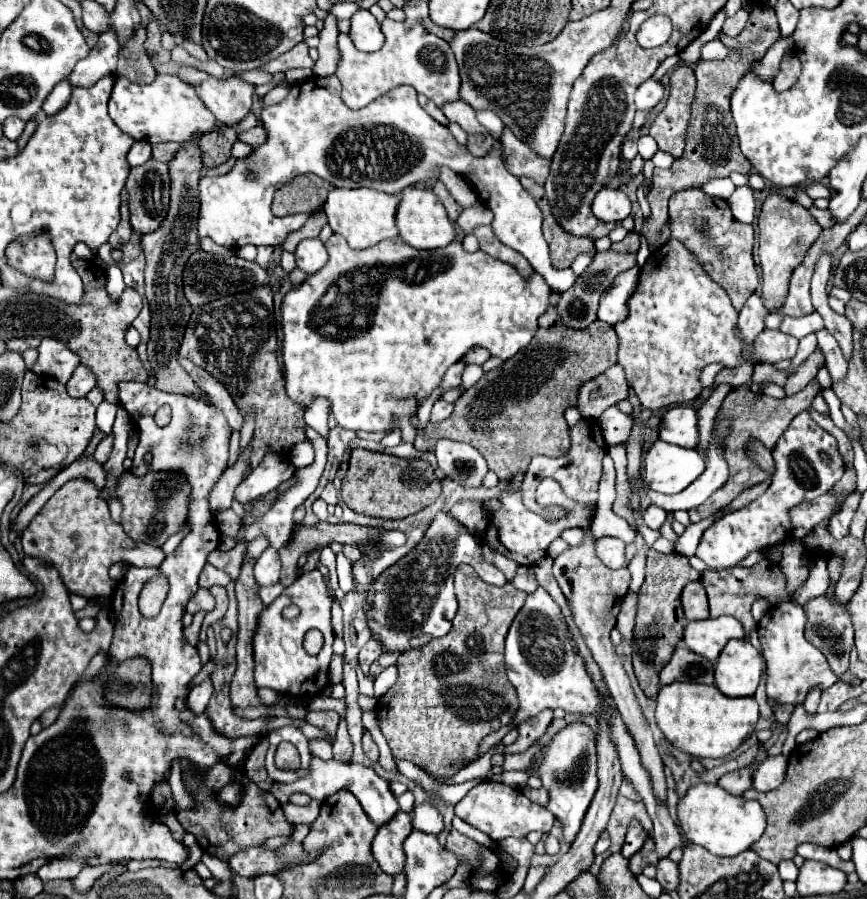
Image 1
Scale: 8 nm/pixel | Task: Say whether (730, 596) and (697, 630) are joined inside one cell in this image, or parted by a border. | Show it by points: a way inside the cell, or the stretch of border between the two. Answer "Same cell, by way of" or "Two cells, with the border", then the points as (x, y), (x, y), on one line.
Two cells, with the border (710, 618), (720, 618), (723, 616), (736, 617), (736, 619), (738, 619), (738, 621), (742, 623), (745, 632), (747, 632), (748, 635)

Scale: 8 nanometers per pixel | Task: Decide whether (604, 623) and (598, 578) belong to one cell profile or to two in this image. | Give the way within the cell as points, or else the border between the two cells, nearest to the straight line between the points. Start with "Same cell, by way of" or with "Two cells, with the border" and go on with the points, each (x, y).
Same cell, by way of (596, 599)

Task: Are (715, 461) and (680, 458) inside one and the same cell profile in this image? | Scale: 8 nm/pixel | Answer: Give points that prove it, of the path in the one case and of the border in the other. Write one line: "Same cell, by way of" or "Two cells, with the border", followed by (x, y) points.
Two cells, with the border (654, 493), (673, 495), (687, 489), (702, 473), (705, 473), (706, 462), (704, 456)

